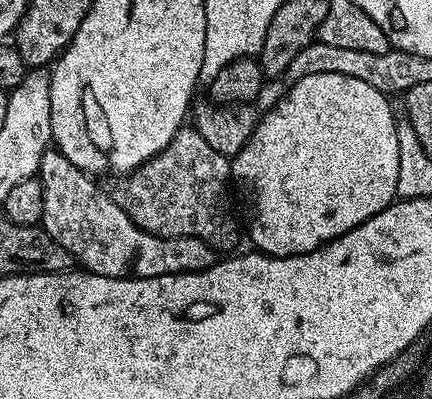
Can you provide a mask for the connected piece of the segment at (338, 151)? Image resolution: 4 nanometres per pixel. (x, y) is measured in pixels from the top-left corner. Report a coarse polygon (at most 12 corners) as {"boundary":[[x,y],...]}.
{"boundary":[[304,76],[230,176],[273,258],[395,201],[391,99]]}

